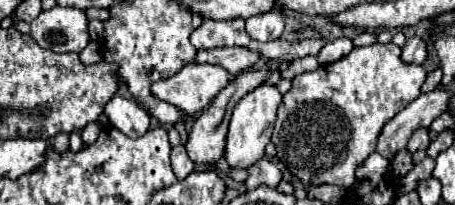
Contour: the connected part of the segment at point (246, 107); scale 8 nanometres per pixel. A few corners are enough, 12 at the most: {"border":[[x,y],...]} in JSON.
{"border":[[261,85],[233,109],[225,159],[247,169],[265,155],[281,105]]}

